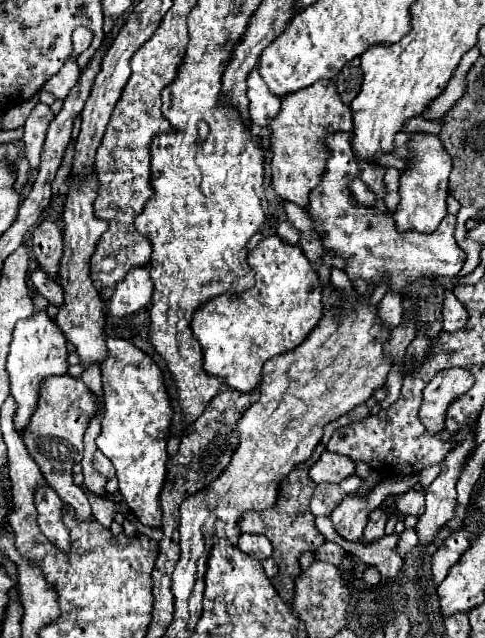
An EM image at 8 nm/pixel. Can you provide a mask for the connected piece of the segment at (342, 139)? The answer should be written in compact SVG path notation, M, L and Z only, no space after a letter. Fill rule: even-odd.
M339 132L327 138L331 148L331 158L327 160L327 172L323 174L317 188L313 188L309 196L309 206L305 208L307 214L315 220L321 242L325 250L335 250L345 262L345 274L349 280L365 278L369 290L373 290L385 272L391 276L391 292L401 292L419 276L457 276L463 268L467 254L455 242L455 216L447 214L443 224L433 234L419 234L419 232L405 232L399 234L395 228L393 214L387 212L383 206L385 198L385 184L383 184L383 170L361 162L355 162L351 150L351 134ZM353 178L361 178L377 196L377 208L361 208L355 206L349 192L349 182Z

